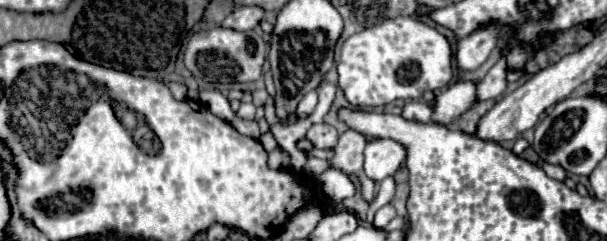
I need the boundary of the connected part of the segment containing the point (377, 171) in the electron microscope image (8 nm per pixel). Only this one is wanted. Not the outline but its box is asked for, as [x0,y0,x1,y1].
[364,139,404,183]

